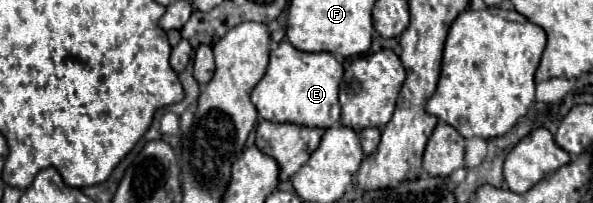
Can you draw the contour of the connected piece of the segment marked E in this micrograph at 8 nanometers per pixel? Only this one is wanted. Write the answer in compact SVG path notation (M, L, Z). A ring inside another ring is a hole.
M282 40L270 52L270 64L264 78L252 90L252 104L260 118L276 124L298 124L308 128L332 128L340 120L338 88L342 80L342 66L328 52L300 52L290 42Z

